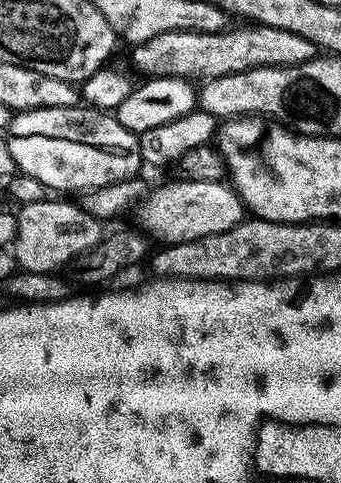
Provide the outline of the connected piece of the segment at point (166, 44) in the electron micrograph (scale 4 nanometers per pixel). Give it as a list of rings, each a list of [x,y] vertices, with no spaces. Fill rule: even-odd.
[[[244,23],[241,29],[226,27],[217,33],[203,33],[202,31],[166,31],[162,35],[154,35],[154,39],[143,41],[135,46],[132,61],[136,64],[135,72],[144,73],[149,77],[186,77],[189,79],[207,79],[221,77],[222,75],[234,75],[247,69],[258,67],[290,67],[295,69],[297,65],[306,63],[317,56],[317,45],[310,39],[302,39],[302,35],[294,35],[294,31],[282,31],[279,27],[266,27],[257,23]]]

